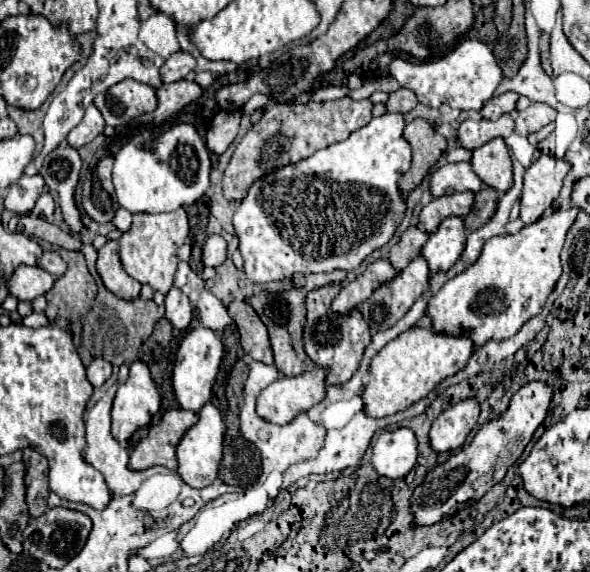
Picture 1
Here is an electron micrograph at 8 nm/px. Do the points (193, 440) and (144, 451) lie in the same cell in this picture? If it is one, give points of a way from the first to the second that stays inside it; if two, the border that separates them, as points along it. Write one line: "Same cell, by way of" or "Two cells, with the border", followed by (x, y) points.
Two cells, with the border (177, 470), (177, 446), (186, 434), (186, 431), (199, 421), (199, 412)

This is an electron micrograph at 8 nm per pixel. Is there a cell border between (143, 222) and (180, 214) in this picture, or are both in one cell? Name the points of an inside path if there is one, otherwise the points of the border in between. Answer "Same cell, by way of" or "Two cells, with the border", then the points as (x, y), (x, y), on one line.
Same cell, by way of (161, 219)

